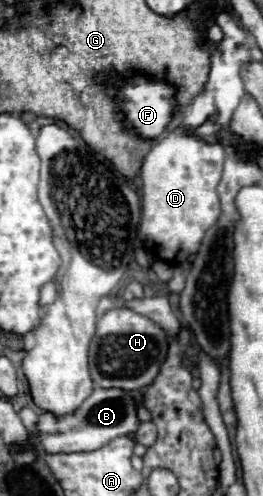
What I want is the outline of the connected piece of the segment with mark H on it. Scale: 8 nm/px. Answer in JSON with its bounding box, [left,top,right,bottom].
[88,307,168,391]

